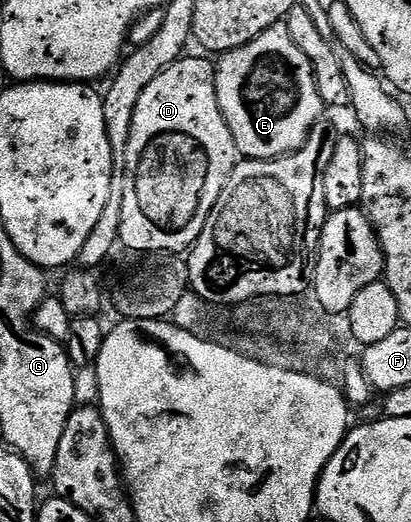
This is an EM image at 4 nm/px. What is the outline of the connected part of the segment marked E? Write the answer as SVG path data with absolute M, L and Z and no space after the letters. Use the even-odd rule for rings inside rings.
M286 24L271 26L249 44L222 55L215 68L215 87L219 107L235 141L235 149L247 160L284 158L294 150L300 150L311 129L324 117L325 107L317 92L313 68L309 60L305 60L305 52L293 44L293 36L289 36Z

